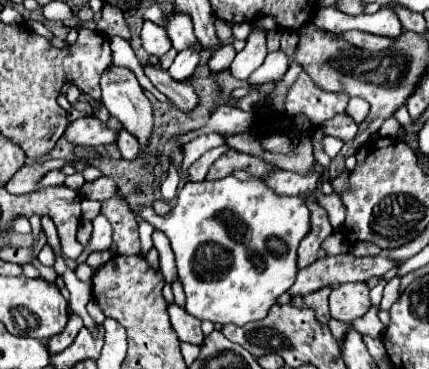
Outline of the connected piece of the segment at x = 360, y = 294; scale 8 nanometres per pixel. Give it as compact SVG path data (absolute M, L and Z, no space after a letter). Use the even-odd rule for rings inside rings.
M348 282L336 286L330 294L330 312L334 320L350 324L370 310L370 288L364 282Z

